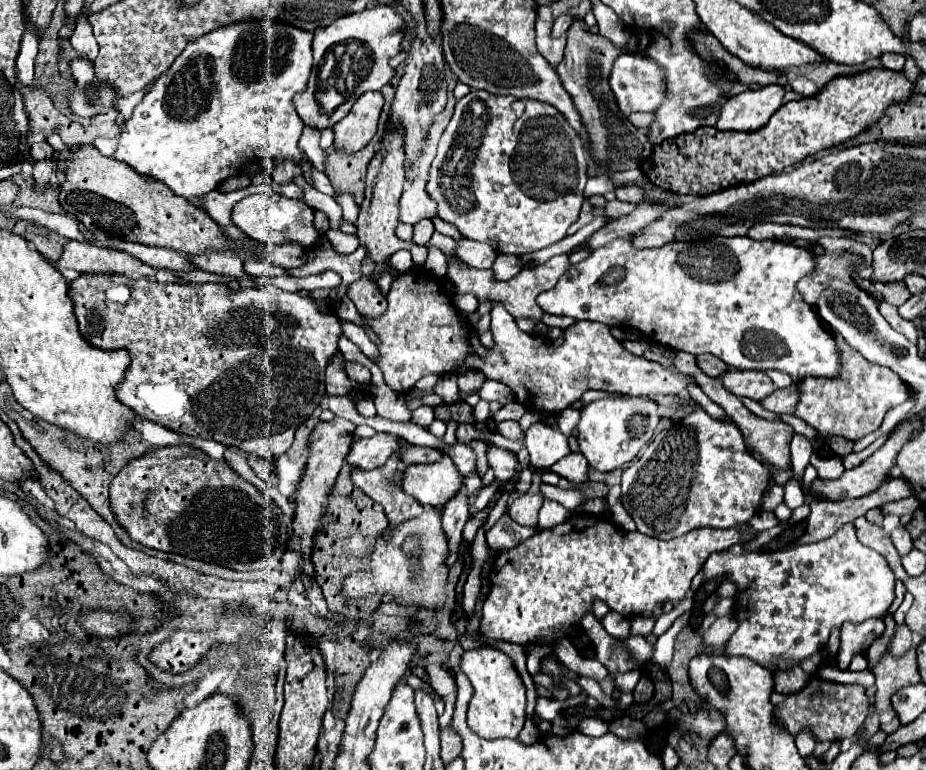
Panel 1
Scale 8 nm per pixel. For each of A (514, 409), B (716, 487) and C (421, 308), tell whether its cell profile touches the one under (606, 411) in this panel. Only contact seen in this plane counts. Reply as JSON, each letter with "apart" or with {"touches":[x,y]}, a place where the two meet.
{"A":"apart","B":{"touches":[641,451]},"C":{"touches":[630,394]}}

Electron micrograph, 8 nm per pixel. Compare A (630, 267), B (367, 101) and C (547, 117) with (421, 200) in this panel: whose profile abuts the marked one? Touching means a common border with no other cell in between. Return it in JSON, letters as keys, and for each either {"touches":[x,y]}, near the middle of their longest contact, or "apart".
{"A":"apart","B":"apart","C":{"touches":[429,197]}}

